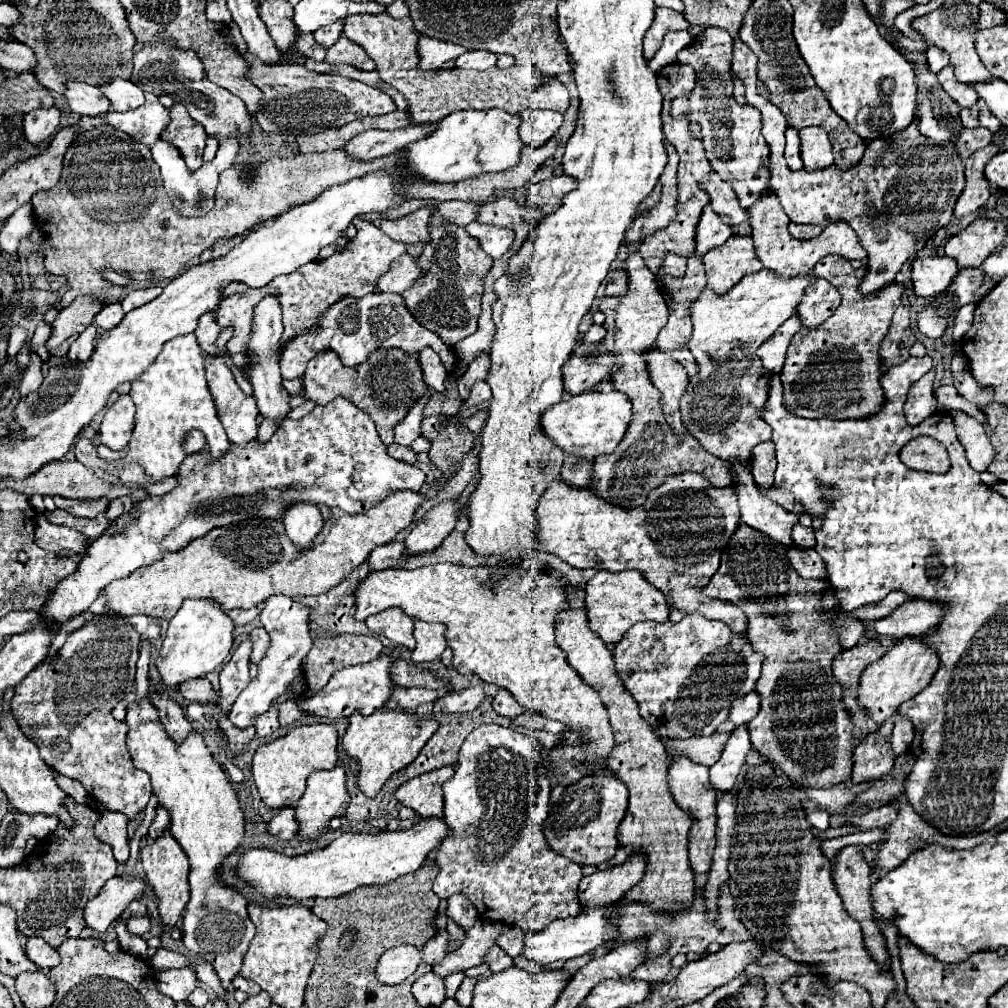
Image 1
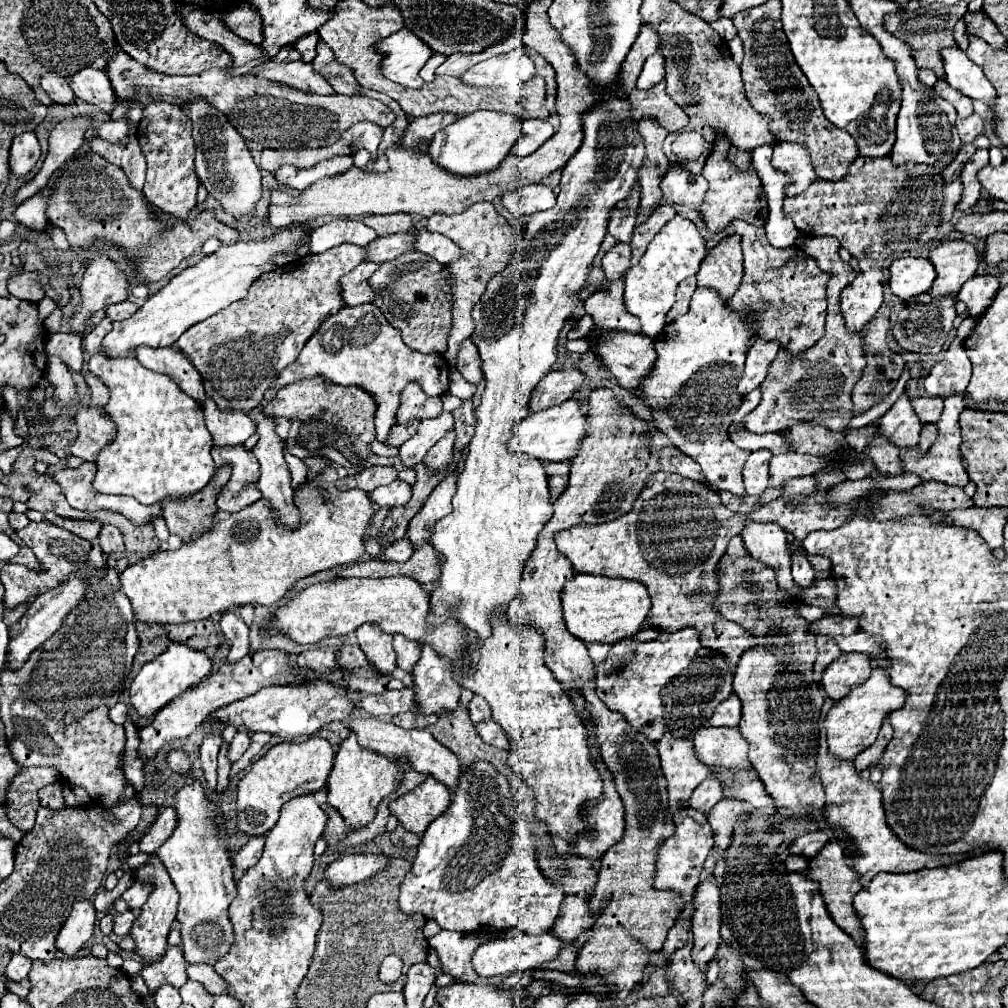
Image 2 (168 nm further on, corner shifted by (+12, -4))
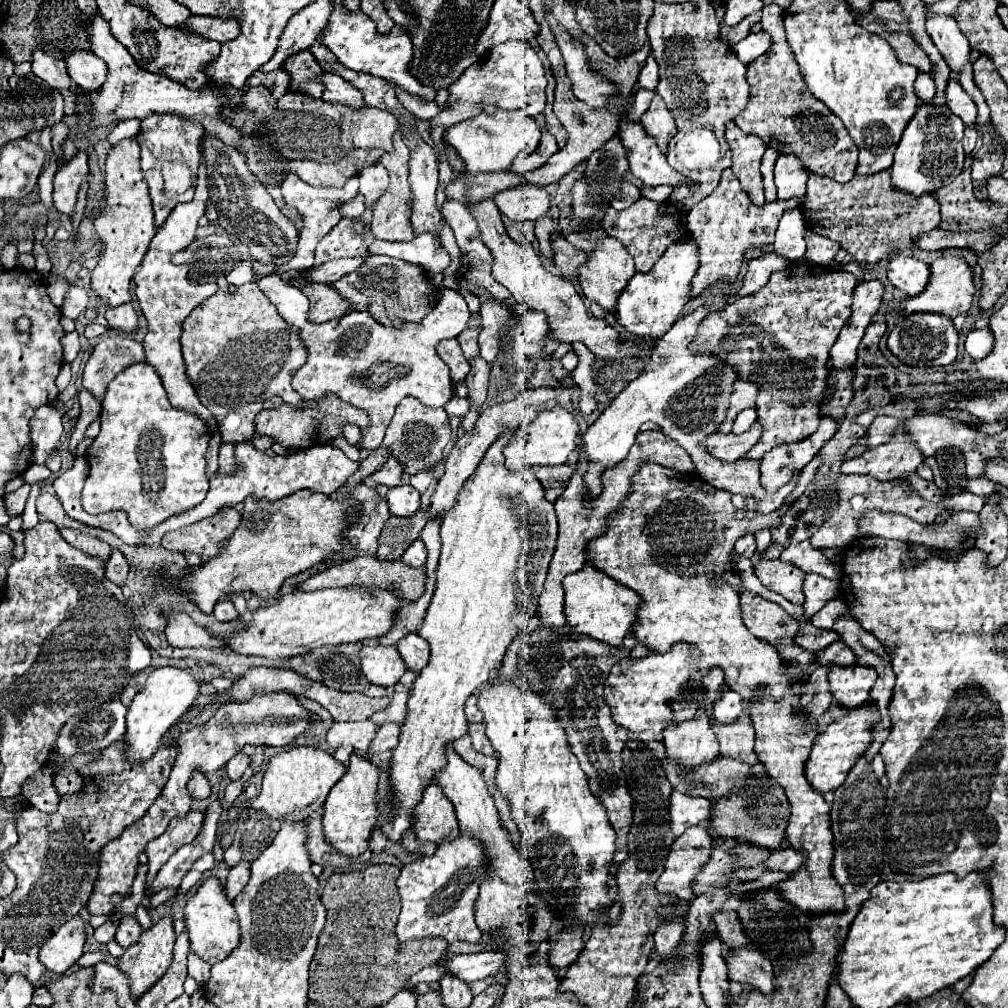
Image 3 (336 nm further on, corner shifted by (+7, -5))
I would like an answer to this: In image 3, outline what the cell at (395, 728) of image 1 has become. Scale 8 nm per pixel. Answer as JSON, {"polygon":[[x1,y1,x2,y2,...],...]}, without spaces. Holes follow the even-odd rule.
{"polygon":[[357,753,351,755,351,763,347,767,347,773,341,777,341,781,329,791,329,797,323,805,323,835,325,841,341,855,345,857,359,857,369,841,369,833,373,831,379,809,375,803,375,791,377,791,377,779,379,779,379,767,371,761,365,761]]}

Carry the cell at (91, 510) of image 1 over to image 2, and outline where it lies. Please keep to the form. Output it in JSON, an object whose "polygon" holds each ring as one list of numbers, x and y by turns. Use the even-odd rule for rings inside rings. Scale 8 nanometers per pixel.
{"polygon":[[48,512,46,520,54,526,60,526,60,528,84,538,84,540,94,540,102,528,102,524,98,520,68,520,68,518,56,516,54,512]]}

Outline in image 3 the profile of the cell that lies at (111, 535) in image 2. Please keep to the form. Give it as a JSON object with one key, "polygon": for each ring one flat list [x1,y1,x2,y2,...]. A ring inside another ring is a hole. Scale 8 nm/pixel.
{"polygon":[[113,549,111,557,109,557,109,561,107,561,107,567,105,567,105,575,107,575,109,581,113,581,115,585,125,585,127,573,129,573,129,563,127,563,127,559,125,559,117,549]]}

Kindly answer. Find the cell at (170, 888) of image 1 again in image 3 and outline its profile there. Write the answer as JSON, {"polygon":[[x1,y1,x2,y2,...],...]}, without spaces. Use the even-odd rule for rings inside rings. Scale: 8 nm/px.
{"polygon":[[165,915,161,921,153,923,151,929,141,933,139,943,131,945,125,949,125,953,117,959,117,969,121,973,125,973,129,977,129,987,131,987,131,997,139,999,145,991,149,991,161,975,165,975,165,971,169,969,171,961,173,961,173,945,175,945,175,931,173,931,173,919,169,915]]}

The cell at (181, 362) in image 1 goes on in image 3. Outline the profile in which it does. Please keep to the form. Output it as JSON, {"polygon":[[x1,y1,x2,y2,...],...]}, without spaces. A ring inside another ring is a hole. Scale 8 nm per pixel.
{"polygon":[[137,363,123,369,107,387,101,409,101,431,85,453,89,475,81,491,83,509,91,515,125,511,129,523,141,533,149,533,169,517,193,509,209,491,209,481,205,475,205,451,209,435,211,433,201,419,171,407,161,379,151,365]]}

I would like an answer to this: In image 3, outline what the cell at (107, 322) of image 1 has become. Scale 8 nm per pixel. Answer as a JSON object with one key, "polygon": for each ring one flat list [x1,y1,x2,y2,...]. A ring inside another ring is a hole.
{"polygon":[[107,335,97,343,85,365,83,387,103,401,109,381,125,367,139,361,145,361,141,343,127,335]]}

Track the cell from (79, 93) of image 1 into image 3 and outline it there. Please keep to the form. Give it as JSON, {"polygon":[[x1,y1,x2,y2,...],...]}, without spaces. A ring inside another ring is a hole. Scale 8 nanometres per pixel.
{"polygon":[[33,49,31,65,33,65,33,73,41,77,45,83,49,83,53,89,59,89,59,91,71,89,71,77,67,75,65,63,61,59,49,57,41,49]]}

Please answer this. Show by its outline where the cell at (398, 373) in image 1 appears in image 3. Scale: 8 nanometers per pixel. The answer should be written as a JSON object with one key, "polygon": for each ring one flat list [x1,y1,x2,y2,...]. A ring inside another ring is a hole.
{"polygon":[[327,395,319,403,305,401,305,409,299,411,299,413,295,409,291,409,289,405,285,405,285,403,279,409,263,409,255,417,255,433,263,435,263,437,271,437,283,447,293,447,293,449,299,451,299,449,313,447,315,443,329,443,331,439,343,435,341,427,345,423,353,423,353,425,363,429,363,427,369,425,369,417,367,417,365,411,343,403,339,397]]}

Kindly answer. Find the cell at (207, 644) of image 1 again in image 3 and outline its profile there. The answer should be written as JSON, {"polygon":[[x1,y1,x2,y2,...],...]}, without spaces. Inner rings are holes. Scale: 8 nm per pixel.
{"polygon":[[159,667,159,669,155,669,149,677,147,677,147,683,145,683,145,687,143,687,143,691,141,693,137,693,135,695,135,699,133,699,133,703,131,703,131,707,129,707,129,713,127,713,127,735,125,735,125,739,123,739,123,743,127,745,127,749,125,749,125,759,127,761,131,761,131,763,135,763,135,765,139,765,139,763,143,763,143,761,147,761,149,757,153,757,153,753,155,753,155,749,159,749,159,745,161,745,161,739,163,739,163,735,177,723,177,719,193,705,193,699,199,695,199,685,197,685,197,681,193,679,193,675,189,673,189,671,185,671,185,669,171,669,171,667]]}

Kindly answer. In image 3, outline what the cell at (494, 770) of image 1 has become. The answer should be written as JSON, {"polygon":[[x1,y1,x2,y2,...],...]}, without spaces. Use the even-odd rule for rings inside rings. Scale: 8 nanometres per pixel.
{"polygon":[[459,835,453,841,439,843,433,857,423,857,401,869,397,879,401,895,401,915,397,923,399,941,417,939,417,937,441,937,447,943,481,941,483,933,475,925,473,903,479,893,479,883,485,875,485,855,481,845,467,837]]}

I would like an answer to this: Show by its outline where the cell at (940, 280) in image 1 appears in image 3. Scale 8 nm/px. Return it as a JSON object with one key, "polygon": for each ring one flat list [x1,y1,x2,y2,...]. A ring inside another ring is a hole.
{"polygon":[[893,253,887,265,887,279,907,295,917,295,929,283,929,267,903,253]]}

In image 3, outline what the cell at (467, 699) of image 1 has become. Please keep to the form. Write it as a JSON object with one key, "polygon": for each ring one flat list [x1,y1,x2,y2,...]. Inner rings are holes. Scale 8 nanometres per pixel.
{"polygon":[[383,725,377,729,377,735,373,737,371,741,371,747,367,753,363,753,365,759,375,759,379,753,385,753,385,751,391,751,397,747,397,741,399,741,399,725]]}

